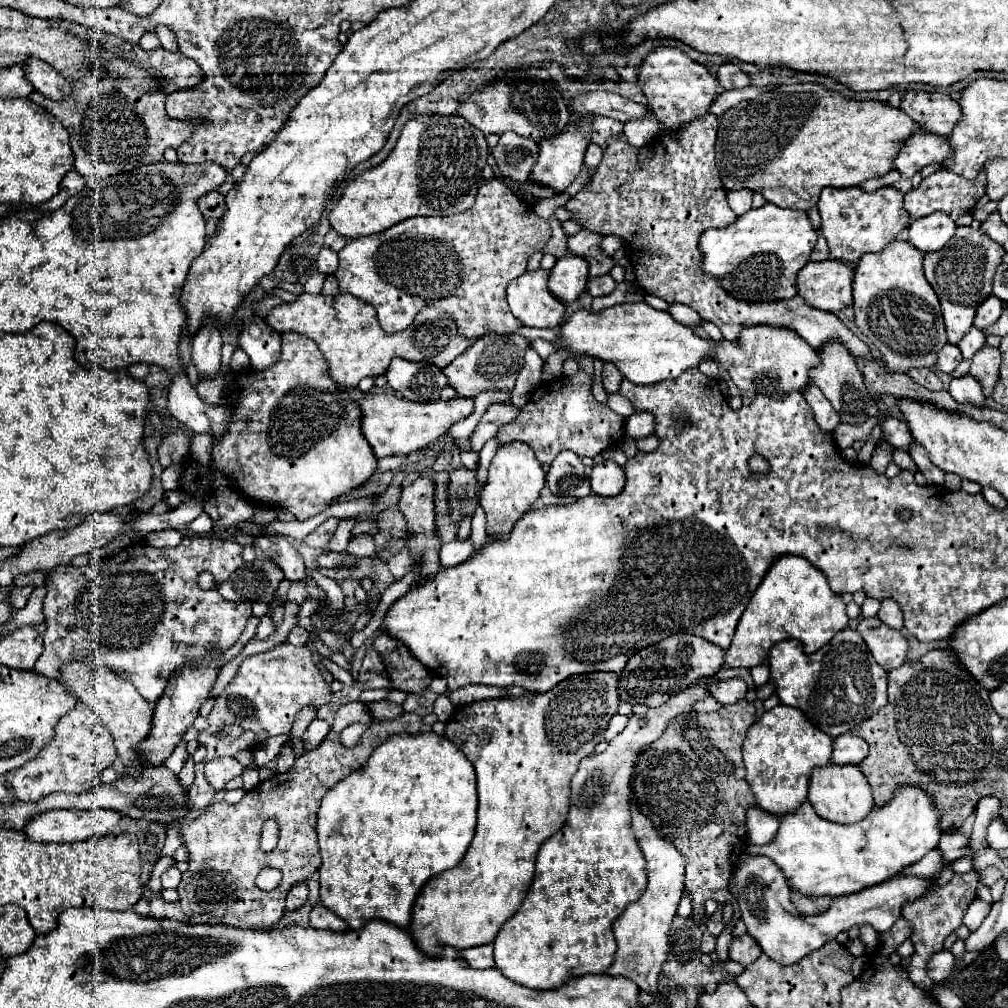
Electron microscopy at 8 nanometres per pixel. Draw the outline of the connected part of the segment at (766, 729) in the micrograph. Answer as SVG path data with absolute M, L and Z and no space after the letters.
M777 704L767 710L749 728L743 742L747 782L755 794L757 806L775 816L795 812L807 800L811 770L817 766L827 766L831 762L831 750L833 738L815 728L799 708Z

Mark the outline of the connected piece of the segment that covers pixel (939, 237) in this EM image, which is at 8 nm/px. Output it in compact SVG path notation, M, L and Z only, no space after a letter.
M933 212L909 226L909 242L921 252L941 250L955 234L957 224L945 212Z

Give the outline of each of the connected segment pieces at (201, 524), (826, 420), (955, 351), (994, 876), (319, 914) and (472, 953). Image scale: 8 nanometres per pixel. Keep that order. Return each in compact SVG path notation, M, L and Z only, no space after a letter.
M203 512L197 520L193 520L193 522L189 524L189 528L191 528L195 534L207 534L207 532L213 530L213 522L211 522L211 518Z
M809 382L809 386L803 390L803 396L805 400L809 402L813 414L815 414L815 420L819 424L819 428L827 430L827 432L833 432L835 426L839 424L839 414L831 408L829 400L823 396L823 392Z
M945 344L943 348L941 348L941 352L937 354L937 368L941 370L941 372L945 372L945 374L951 374L955 368L957 368L957 364L961 362L961 352L959 352L959 348L957 346L953 346L953 344Z
M987 866L981 870L981 880L985 886L993 886L993 882L997 882L1001 878L1001 870L997 866Z
M315 904L311 914L309 914L309 926L317 928L317 930L335 930L335 932L343 932L347 930L347 924L329 908L323 908L321 904Z
M483 944L483 946L475 946L475 948L467 948L459 952L463 960L467 960L467 964L471 968L493 968L495 960L493 960L493 944Z

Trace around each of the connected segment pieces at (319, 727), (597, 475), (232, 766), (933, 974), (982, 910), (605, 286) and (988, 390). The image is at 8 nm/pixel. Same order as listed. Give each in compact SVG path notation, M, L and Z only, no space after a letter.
M315 718L315 720L309 724L309 728L307 728L305 736L303 736L305 750L313 750L313 748L317 748L317 746L323 742L323 738L327 736L329 728L331 728L331 726L329 726L325 720Z
M605 460L591 468L589 482L597 496L617 496L625 488L625 472L613 460Z
M215 758L205 764L205 776L215 790L223 790L225 784L241 774L243 766L235 758Z
M947 950L935 952L929 960L927 960L927 976L933 982L945 982L953 970L953 960L955 956Z
M975 898L975 900L969 904L969 908L967 908L965 916L963 916L963 926L967 926L971 932L977 930L990 912L990 909L991 905L989 903Z
M605 274L605 276L599 276L599 278L589 278L587 280L587 292L591 296L605 296L605 294L611 294L613 288L617 286L617 282Z
M983 346L971 360L971 368L969 374L981 382L983 386L983 394L991 396L993 388L999 380L999 368L1001 368L1001 352L997 348L991 346Z

